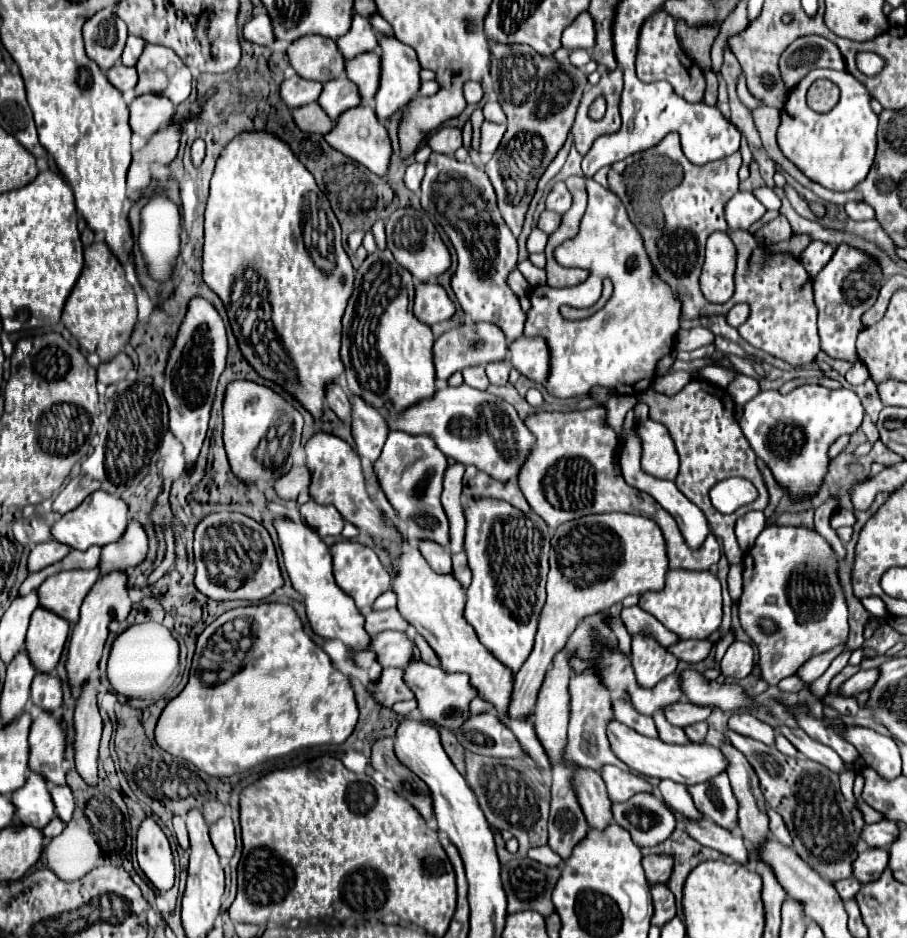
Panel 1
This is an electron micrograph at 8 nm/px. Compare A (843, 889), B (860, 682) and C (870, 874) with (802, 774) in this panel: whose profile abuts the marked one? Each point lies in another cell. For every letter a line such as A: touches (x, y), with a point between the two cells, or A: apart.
A: touches (842, 879)
B: apart
C: touches (853, 862)

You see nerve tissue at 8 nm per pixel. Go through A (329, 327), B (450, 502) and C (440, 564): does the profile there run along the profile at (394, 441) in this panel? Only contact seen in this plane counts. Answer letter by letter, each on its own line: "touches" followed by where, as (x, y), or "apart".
A: apart
B: touches (443, 508)
C: touches (434, 541)

